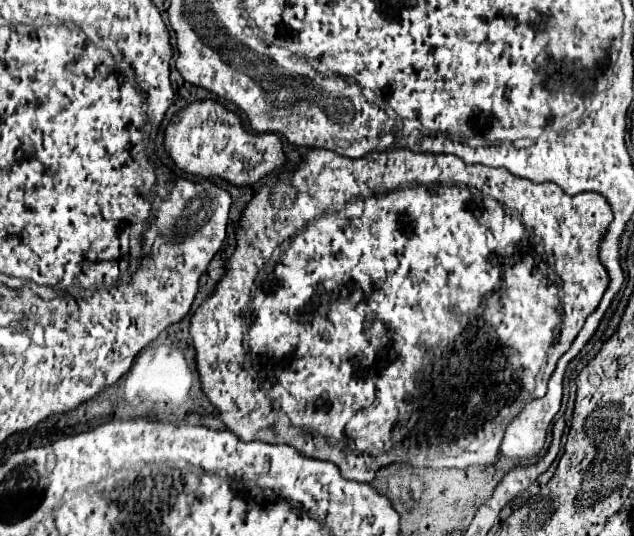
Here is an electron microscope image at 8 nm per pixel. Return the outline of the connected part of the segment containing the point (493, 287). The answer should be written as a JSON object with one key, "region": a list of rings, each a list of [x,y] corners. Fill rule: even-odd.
{"region":[[[308,149],[304,161],[292,173],[290,171],[280,173],[274,185],[270,187],[270,191],[258,191],[252,197],[252,201],[246,205],[244,215],[240,217],[236,225],[236,249],[224,263],[226,273],[214,287],[212,295],[204,299],[202,305],[190,317],[190,335],[192,335],[192,345],[196,349],[194,363],[200,375],[202,391],[210,399],[210,403],[220,411],[222,423],[232,433],[236,433],[238,439],[264,441],[272,445],[276,443],[292,445],[306,457],[332,461],[340,469],[344,479],[352,479],[358,483],[370,483],[376,477],[378,469],[392,465],[392,463],[404,463],[410,467],[426,467],[426,469],[466,469],[470,465],[490,467],[496,461],[498,447],[474,447],[474,445],[482,441],[486,443],[502,441],[504,431],[506,431],[504,425],[508,425],[510,419],[520,415],[526,403],[546,395],[544,375],[546,379],[550,377],[558,359],[570,349],[586,317],[598,307],[604,291],[608,289],[610,279],[608,279],[606,267],[600,261],[600,239],[606,235],[612,219],[614,219],[612,209],[600,193],[580,193],[580,195],[570,197],[552,183],[536,185],[536,183],[528,183],[528,179],[516,181],[516,177],[510,171],[492,169],[486,165],[466,165],[456,155],[446,155],[446,153],[432,155],[432,153],[416,153],[410,149],[388,149],[380,153],[374,151],[374,155],[368,153],[360,159],[348,159],[348,157],[336,155],[334,151]],[[558,275],[562,279],[562,293],[564,293],[562,315],[560,315]],[[244,317],[248,325],[248,347],[250,347],[248,363],[250,363],[254,379],[264,383],[264,389],[268,391],[270,397],[260,389],[260,385],[254,379],[250,379],[250,375],[242,367],[242,359],[246,355]],[[558,327],[562,327],[562,331],[556,339]],[[314,329],[318,329],[318,335],[322,341],[314,341]],[[440,335],[466,335],[466,365],[464,361],[462,363],[456,361],[458,375],[454,373],[456,369],[454,363],[450,365],[450,369],[446,369],[446,365],[442,367],[442,363],[434,365],[442,357]],[[498,347],[500,347],[500,355],[508,359],[506,363],[508,367],[504,367],[504,363],[492,361],[492,355],[494,351],[498,351]],[[470,381],[476,381],[476,389],[478,389],[472,395],[474,399],[468,399],[464,403],[464,395],[462,395],[460,399],[462,403],[448,407],[448,393],[466,391],[466,385]],[[270,399],[278,403],[280,409],[288,417],[282,415],[280,411],[274,411]]]}

